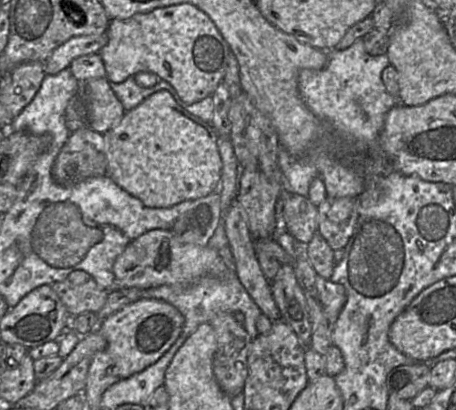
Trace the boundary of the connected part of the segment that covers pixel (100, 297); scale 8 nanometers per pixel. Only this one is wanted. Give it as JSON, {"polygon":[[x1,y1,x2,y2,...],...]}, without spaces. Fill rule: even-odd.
{"polygon":[[83,270,71,272,63,281,51,284,69,315,98,313,106,303,108,292,101,289,93,277]]}

